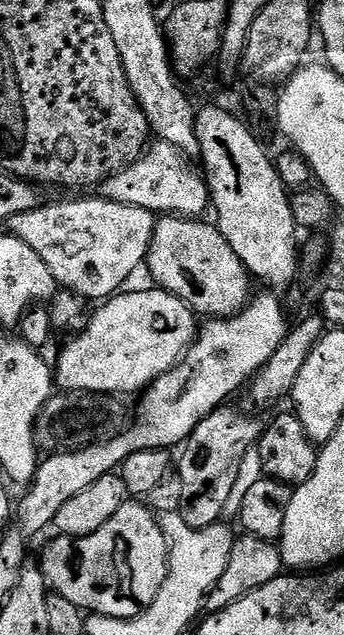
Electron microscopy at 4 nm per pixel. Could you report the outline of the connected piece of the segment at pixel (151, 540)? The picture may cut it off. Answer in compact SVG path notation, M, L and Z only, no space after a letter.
M145 502L123 503L110 520L88 537L54 537L43 549L40 560L47 588L76 605L82 613L131 619L148 609L166 580L170 546L166 544L155 512L150 512L142 503Z

